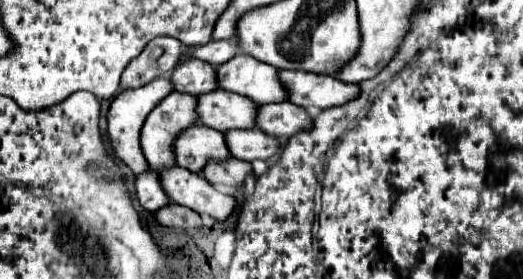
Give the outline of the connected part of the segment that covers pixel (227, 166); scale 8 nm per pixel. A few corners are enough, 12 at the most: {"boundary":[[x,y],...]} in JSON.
{"boundary":[[238,158],[212,160],[202,168],[210,184],[240,186],[250,164]]}

